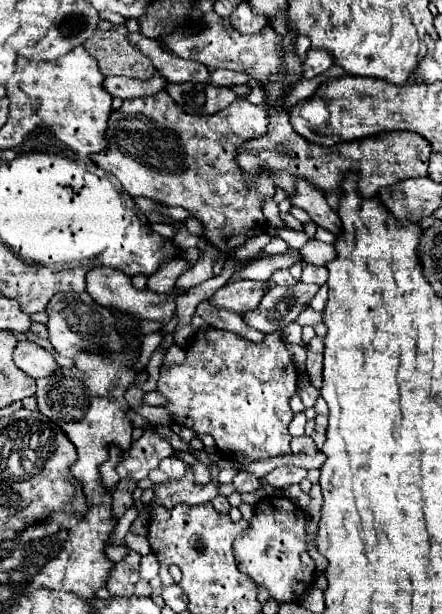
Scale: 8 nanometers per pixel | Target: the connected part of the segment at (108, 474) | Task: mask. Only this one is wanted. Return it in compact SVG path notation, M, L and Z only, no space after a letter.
M111 448L111 458L103 464L103 468L101 468L101 478L103 478L103 486L105 488L109 488L109 490L113 490L115 488L115 484L119 482L119 476L117 476L117 472L115 472L115 466L119 464L119 460L121 460L121 450L117 450L117 448Z

